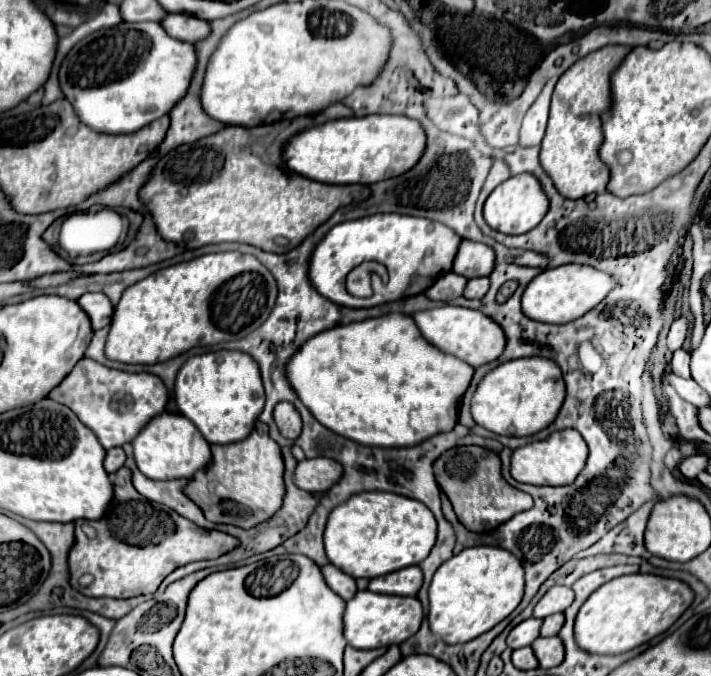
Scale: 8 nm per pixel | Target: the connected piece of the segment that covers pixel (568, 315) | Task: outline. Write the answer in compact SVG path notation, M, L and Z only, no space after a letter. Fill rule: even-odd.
M560 265L556 269L544 269L526 287L524 299L522 299L522 311L534 321L562 325L586 315L614 287L618 287L618 281L612 275L598 271L590 265Z

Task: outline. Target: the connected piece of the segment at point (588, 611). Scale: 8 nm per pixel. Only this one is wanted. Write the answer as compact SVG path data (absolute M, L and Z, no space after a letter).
M632 573L616 577L598 587L580 607L574 635L576 643L598 655L618 655L630 651L656 635L664 633L694 601L694 591L680 579L658 577L652 573Z

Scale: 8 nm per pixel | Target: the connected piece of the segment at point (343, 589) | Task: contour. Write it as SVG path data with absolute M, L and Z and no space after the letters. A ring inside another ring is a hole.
M324 565L324 567L322 567L322 575L324 575L328 587L330 587L334 593L338 593L344 601L350 601L350 599L356 595L356 581L354 581L354 577L346 575L346 573L340 571L338 567L334 567L334 565Z

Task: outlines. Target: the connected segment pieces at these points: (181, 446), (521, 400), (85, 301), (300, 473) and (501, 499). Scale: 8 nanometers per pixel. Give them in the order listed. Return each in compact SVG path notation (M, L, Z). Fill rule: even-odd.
M162 413L154 417L132 441L138 469L150 479L192 479L192 475L210 461L210 445L184 415Z
M544 357L514 359L492 369L478 385L472 399L472 417L478 425L498 435L526 437L546 429L558 415L566 397L562 371Z
M86 293L78 299L78 305L88 313L94 331L110 325L114 307L112 307L110 299L104 293Z
M328 457L304 459L298 463L294 473L296 485L310 493L328 491L336 481L340 481L340 477L342 477L340 463Z
M464 445L464 447L448 449L444 455L436 459L434 475L440 489L450 499L458 521L464 523L468 531L482 533L482 531L496 529L500 527L500 523L506 523L512 515L522 513L534 505L528 493L508 485L502 479L500 457L494 451L488 451L484 447Z

